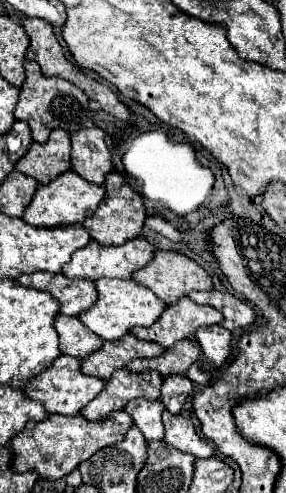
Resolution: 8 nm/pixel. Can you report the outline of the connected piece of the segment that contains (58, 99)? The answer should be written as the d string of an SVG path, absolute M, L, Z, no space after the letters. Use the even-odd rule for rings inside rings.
M26 60L26 82L20 88L20 100L16 104L16 120L24 120L32 128L34 142L44 144L52 128L64 128L68 132L76 132L84 126L92 124L92 102L90 98L72 82L66 82L56 76L44 76L36 62Z

